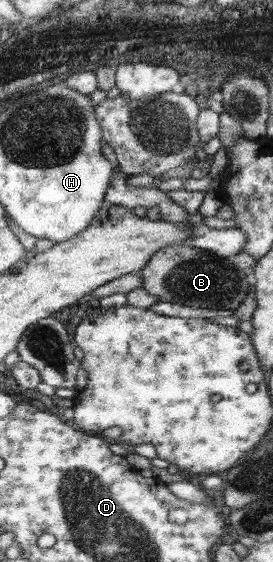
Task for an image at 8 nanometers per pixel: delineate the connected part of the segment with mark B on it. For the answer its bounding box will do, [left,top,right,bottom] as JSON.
[143,243,255,309]

